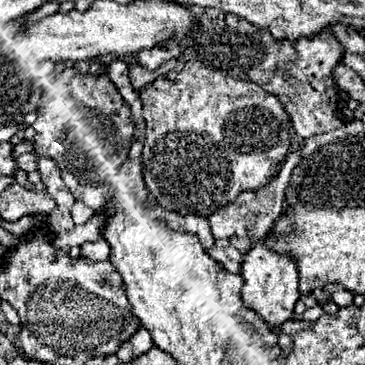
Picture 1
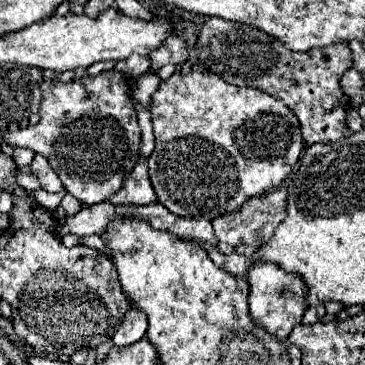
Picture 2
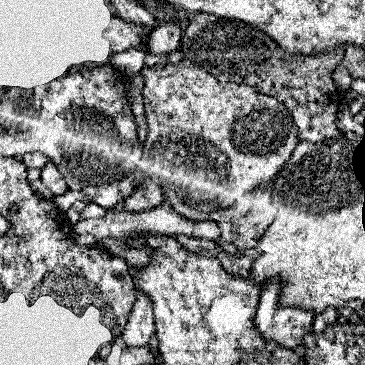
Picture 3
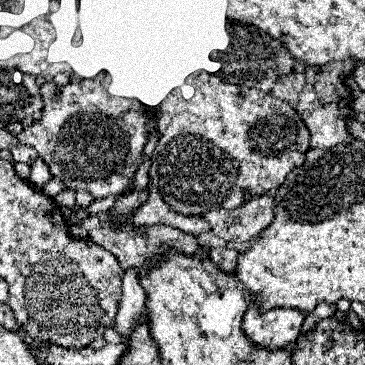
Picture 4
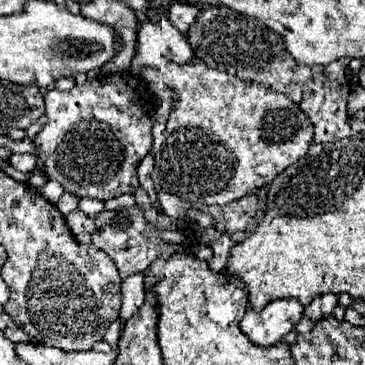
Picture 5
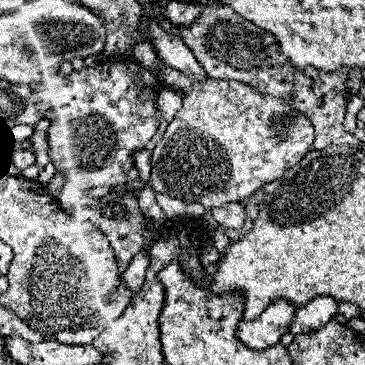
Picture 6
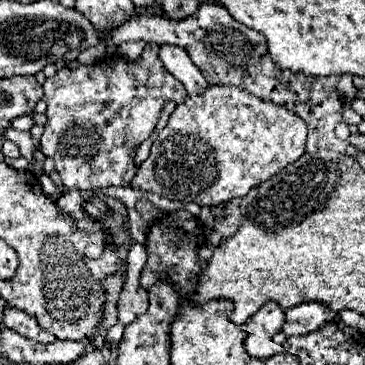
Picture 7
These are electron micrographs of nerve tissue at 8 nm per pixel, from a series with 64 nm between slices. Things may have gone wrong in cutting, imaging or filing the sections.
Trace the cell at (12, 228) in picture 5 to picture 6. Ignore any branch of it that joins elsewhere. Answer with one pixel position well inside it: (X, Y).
(63, 287)

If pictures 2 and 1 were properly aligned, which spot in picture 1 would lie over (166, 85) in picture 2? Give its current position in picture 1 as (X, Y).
(159, 78)

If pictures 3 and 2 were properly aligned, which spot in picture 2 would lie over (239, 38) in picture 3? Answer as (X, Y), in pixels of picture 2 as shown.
(248, 42)

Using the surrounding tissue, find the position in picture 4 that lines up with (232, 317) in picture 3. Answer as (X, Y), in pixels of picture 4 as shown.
(223, 313)

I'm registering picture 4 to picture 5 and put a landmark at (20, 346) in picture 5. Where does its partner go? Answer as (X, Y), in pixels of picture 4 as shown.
(20, 338)

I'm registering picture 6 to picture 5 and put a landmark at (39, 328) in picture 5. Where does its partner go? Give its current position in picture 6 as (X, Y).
(40, 325)

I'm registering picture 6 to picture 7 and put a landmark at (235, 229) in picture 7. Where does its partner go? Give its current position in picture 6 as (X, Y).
(242, 228)

